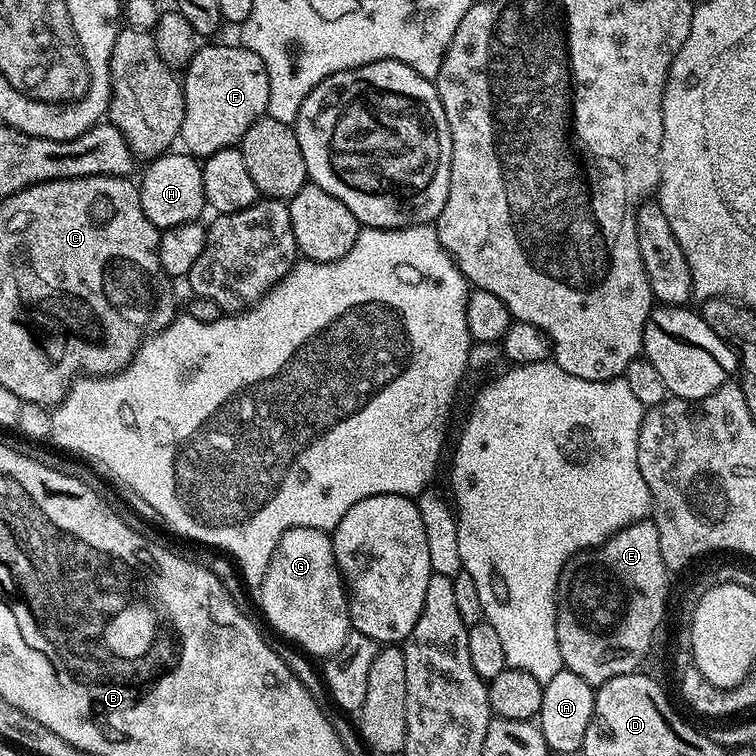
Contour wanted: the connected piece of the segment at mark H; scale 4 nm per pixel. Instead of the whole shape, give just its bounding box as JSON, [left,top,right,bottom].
[138,155,205,230]

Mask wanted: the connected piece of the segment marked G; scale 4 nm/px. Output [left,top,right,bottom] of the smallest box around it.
[260,528,350,658]

